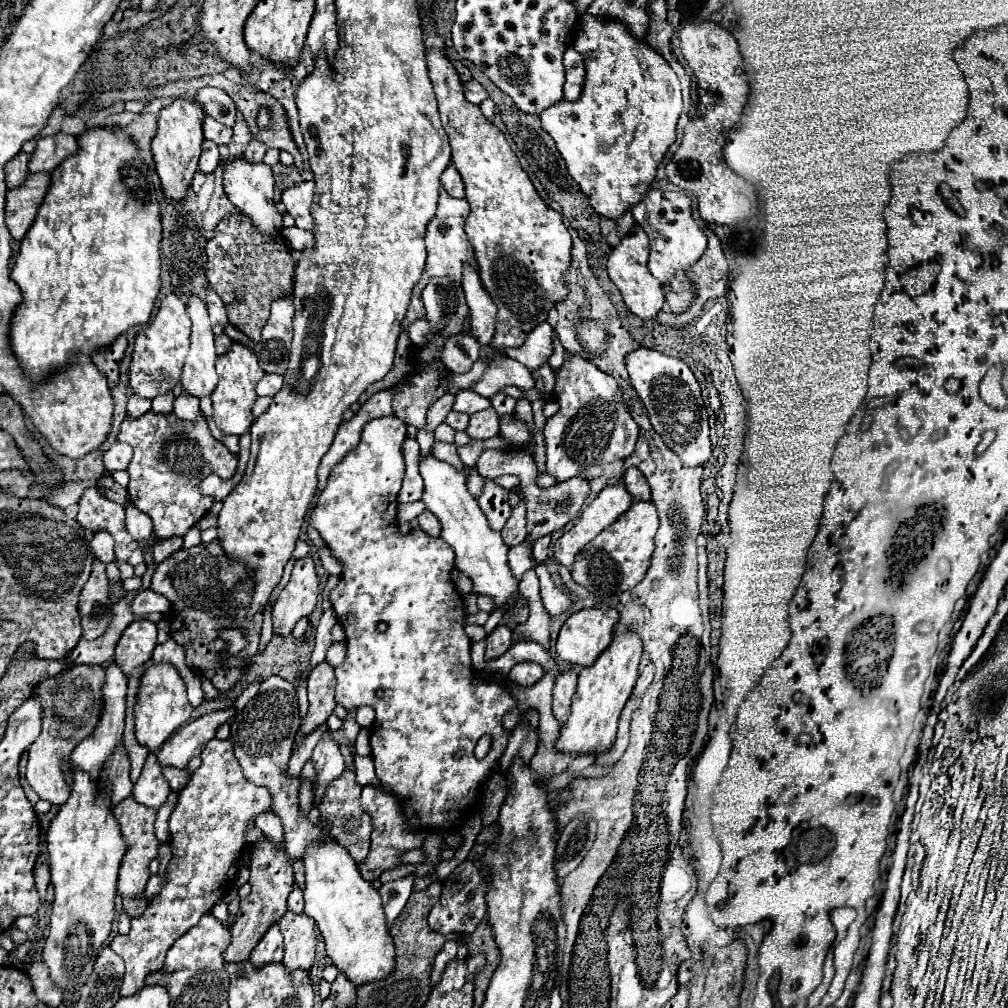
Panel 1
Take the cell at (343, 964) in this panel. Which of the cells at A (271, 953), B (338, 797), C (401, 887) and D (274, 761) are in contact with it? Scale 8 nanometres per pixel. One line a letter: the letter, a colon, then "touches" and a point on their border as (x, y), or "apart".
A: apart
B: touches (331, 836)
C: touches (383, 908)
D: touches (315, 842)

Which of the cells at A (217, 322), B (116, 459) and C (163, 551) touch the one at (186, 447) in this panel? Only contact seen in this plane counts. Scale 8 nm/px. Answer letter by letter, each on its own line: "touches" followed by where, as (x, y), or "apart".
A: apart
B: touches (132, 451)
C: touches (172, 537)

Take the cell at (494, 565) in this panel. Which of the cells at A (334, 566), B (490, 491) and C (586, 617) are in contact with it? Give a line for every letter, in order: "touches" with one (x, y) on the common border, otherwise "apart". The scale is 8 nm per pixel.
A: apart
B: touches (486, 517)
C: apart

